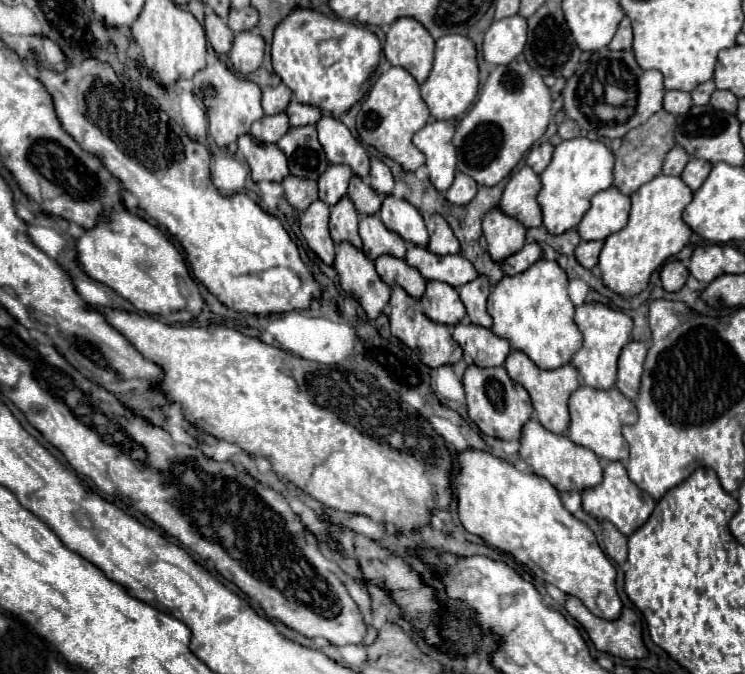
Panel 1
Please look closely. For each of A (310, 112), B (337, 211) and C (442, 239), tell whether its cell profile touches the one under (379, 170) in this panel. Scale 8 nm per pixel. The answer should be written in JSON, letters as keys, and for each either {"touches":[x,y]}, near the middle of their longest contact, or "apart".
{"A":"apart","B":"apart","C":"apart"}

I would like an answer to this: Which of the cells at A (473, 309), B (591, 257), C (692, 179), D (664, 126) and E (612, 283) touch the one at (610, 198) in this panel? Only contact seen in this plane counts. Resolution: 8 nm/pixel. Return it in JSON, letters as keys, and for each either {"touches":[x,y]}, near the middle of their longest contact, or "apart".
{"A":"apart","B":{"touches":[593,240]},"C":"apart","D":{"touches":[620,191]},"E":{"touches":[626,222]}}

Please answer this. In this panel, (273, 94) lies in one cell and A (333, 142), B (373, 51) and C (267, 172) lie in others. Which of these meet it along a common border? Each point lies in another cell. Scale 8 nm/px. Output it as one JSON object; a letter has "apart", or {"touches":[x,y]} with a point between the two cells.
{"A":"apart","B":{"touches":[287,87]},"C":"apart"}

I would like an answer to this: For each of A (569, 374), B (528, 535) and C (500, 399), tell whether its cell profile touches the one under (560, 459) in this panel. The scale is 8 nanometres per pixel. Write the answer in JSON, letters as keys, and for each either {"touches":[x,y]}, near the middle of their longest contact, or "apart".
{"A":{"touches":[548,429]},"B":{"touches":[547,480]},"C":{"touches":[524,426]}}

